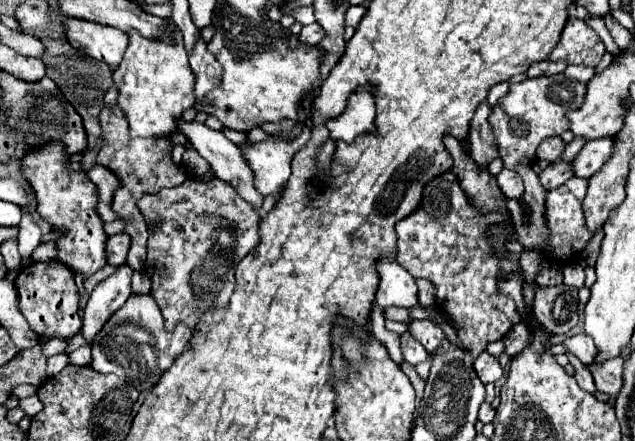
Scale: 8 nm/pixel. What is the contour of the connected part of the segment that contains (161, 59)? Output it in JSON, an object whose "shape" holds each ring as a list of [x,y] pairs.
{"shape":[[[128,31],[130,45],[124,53],[122,63],[114,69],[114,85],[118,87],[118,105],[124,109],[126,119],[130,123],[130,135],[132,137],[168,137],[176,131],[176,121],[180,119],[182,111],[186,107],[192,107],[196,101],[194,95],[194,83],[196,77],[188,63],[188,53],[182,45],[180,33],[176,33],[176,39],[172,43],[164,43],[162,39],[144,39],[142,35],[136,35],[136,31]]]}

